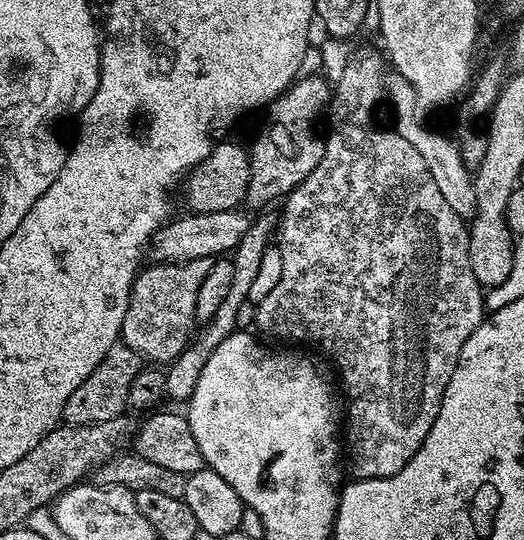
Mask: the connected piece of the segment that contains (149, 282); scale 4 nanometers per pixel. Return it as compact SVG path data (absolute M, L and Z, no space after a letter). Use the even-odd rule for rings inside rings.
M212 257L193 258L192 260L176 260L174 262L155 262L152 268L144 267L136 275L131 287L129 306L125 310L125 322L121 333L122 343L138 354L144 361L155 366L167 366L187 349L197 328L195 311L197 310L197 290L201 290L201 282L205 282L205 274L209 274Z

